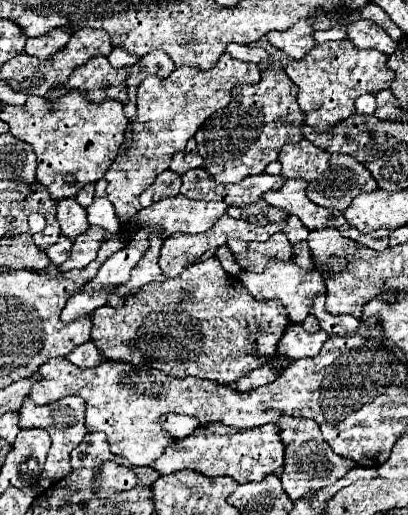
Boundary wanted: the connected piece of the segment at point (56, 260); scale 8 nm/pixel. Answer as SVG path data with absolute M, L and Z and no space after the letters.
M61 235L59 241L47 249L47 255L49 255L51 263L53 263L55 267L61 267L61 265L67 261L67 257L69 257L71 247L73 247L73 241L69 241L65 235Z

